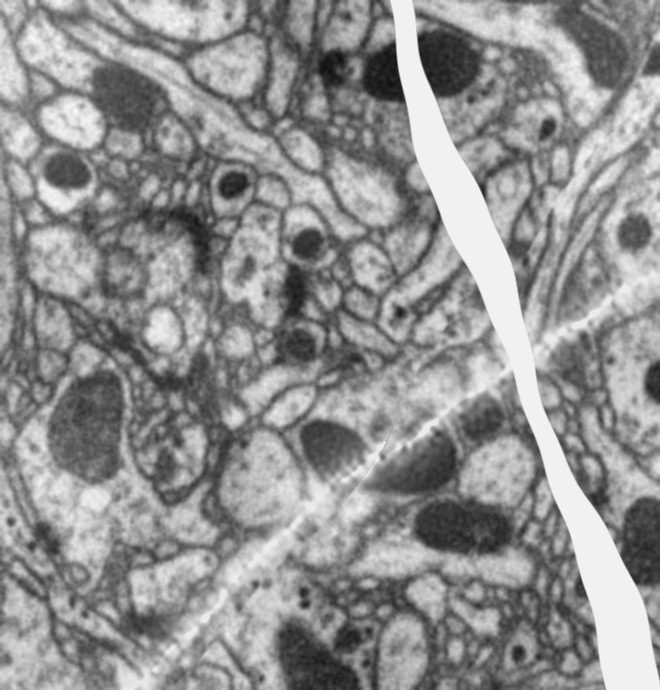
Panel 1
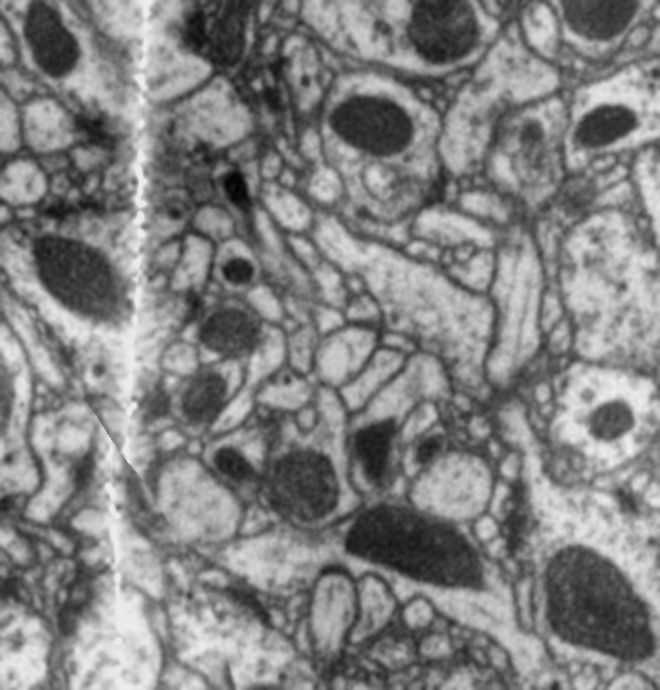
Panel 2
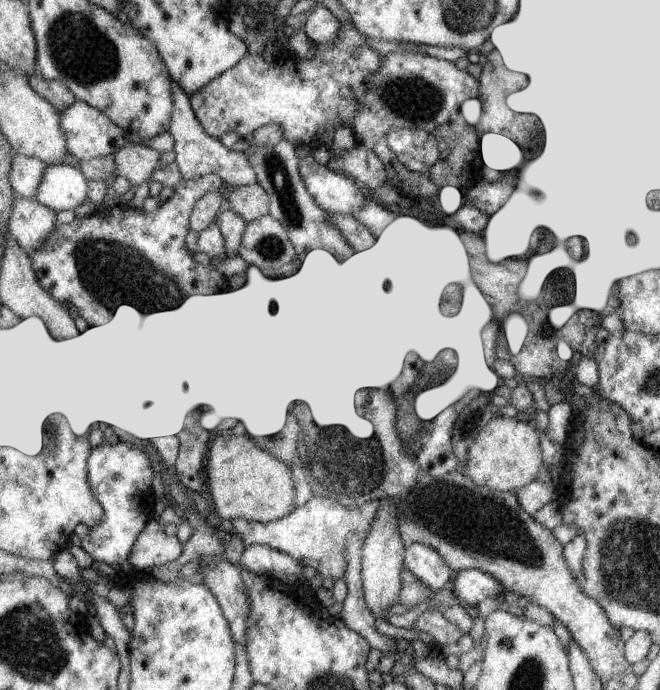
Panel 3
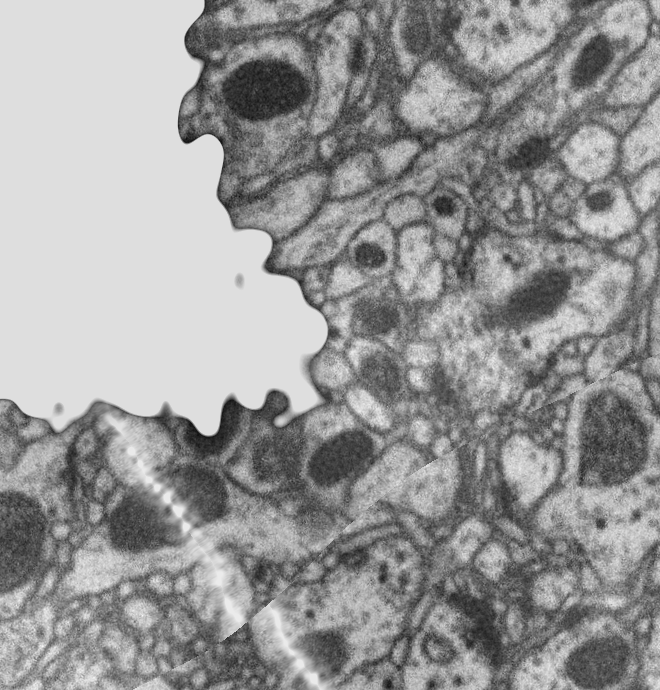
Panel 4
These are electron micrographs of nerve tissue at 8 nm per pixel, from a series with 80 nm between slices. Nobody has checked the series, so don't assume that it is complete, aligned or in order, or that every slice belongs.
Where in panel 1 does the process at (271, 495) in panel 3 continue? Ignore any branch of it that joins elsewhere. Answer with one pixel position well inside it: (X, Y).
(260, 482)

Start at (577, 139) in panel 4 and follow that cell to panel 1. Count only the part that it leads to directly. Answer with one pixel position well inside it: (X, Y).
(68, 118)

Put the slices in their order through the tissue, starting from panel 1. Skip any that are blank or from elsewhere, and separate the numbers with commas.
1, 4, 2, 3

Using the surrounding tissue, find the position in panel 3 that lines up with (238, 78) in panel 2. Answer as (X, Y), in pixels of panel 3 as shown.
(269, 55)

